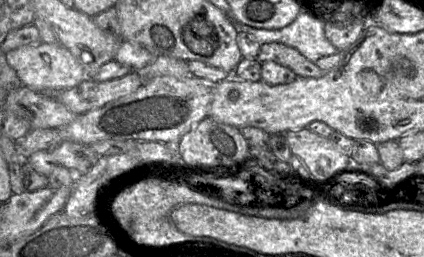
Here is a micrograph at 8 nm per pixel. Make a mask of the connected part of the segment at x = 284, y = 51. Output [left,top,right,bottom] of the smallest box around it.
[256,42,326,78]

